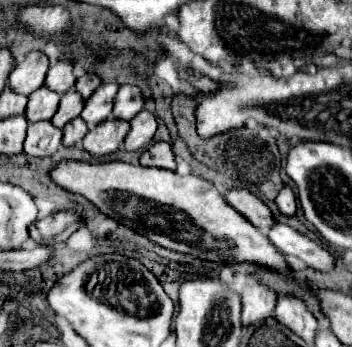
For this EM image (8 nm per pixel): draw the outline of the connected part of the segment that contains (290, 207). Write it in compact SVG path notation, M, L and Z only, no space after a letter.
M284 187L278 197L276 197L276 205L278 205L278 211L282 215L296 215L296 197L294 197L294 191L290 187Z

